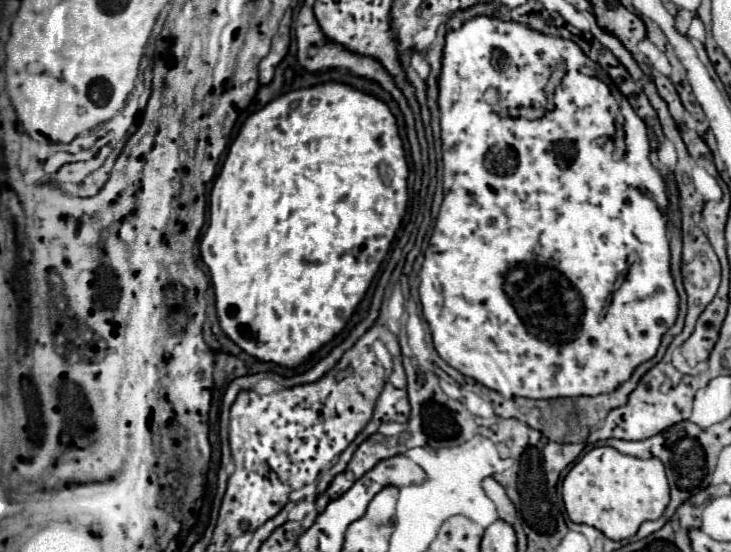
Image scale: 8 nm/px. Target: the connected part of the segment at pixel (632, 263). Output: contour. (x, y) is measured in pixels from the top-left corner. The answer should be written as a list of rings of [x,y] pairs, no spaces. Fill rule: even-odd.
[[[474,17],[470,23],[464,23],[460,31],[450,31],[444,45],[438,105],[444,155],[444,201],[420,269],[422,313],[432,329],[438,355],[462,375],[476,379],[506,399],[514,395],[530,399],[556,399],[614,391],[614,387],[620,387],[632,375],[634,367],[656,355],[662,335],[678,315],[678,293],[670,273],[670,247],[666,235],[666,185],[648,159],[650,145],[648,139],[644,139],[644,121],[634,113],[620,91],[606,85],[606,75],[602,69],[596,63],[590,63],[590,59],[582,55],[580,47],[574,47],[574,43],[566,39],[542,35],[526,25],[502,21],[498,17]],[[490,87],[498,91],[498,103],[494,105],[484,101],[484,93]],[[524,109],[542,109],[544,115],[542,119],[526,119],[522,113]],[[616,115],[624,119],[626,149],[622,159],[612,157],[614,141],[610,137],[616,131]]]

